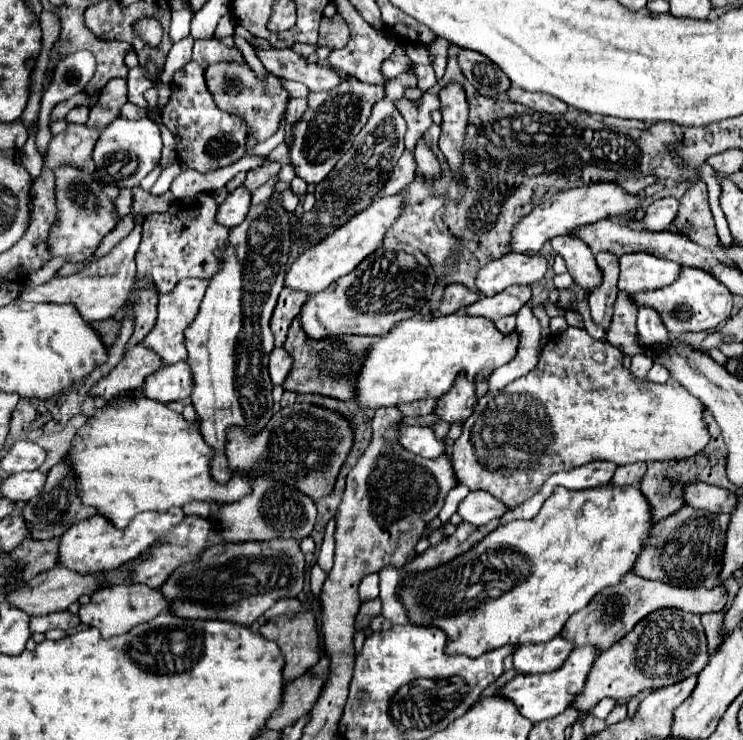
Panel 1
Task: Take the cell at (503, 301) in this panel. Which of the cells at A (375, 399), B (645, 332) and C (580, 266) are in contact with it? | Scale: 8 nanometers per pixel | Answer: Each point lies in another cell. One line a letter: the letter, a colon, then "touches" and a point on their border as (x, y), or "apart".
A: touches (478, 316)
B: apart
C: apart

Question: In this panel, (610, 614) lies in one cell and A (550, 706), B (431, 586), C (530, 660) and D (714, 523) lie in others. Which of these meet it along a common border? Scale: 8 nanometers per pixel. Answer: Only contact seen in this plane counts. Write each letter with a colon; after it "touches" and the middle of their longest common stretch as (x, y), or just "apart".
A: touches (592, 645)
B: touches (592, 599)
C: touches (569, 639)
D: touches (675, 584)

